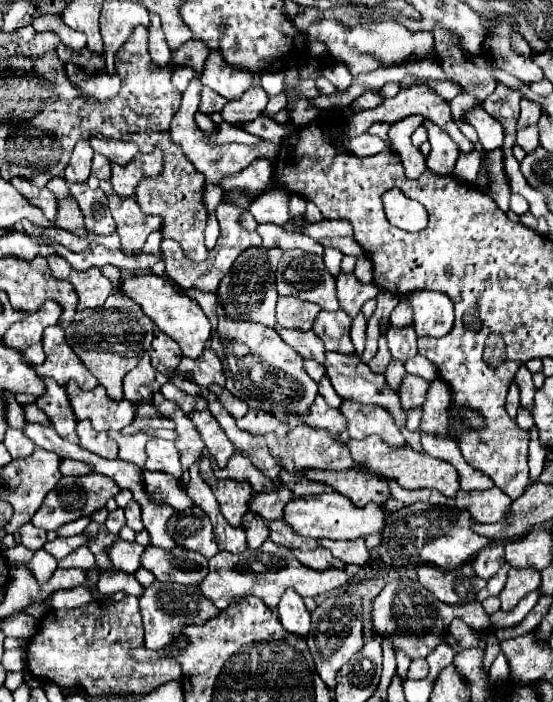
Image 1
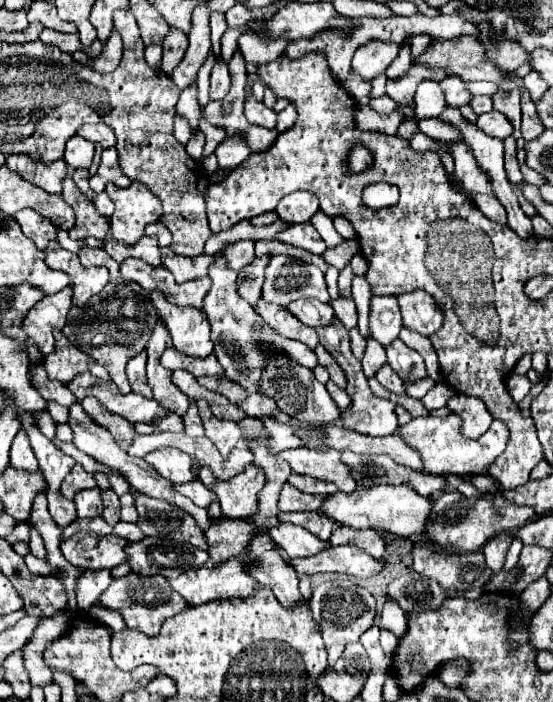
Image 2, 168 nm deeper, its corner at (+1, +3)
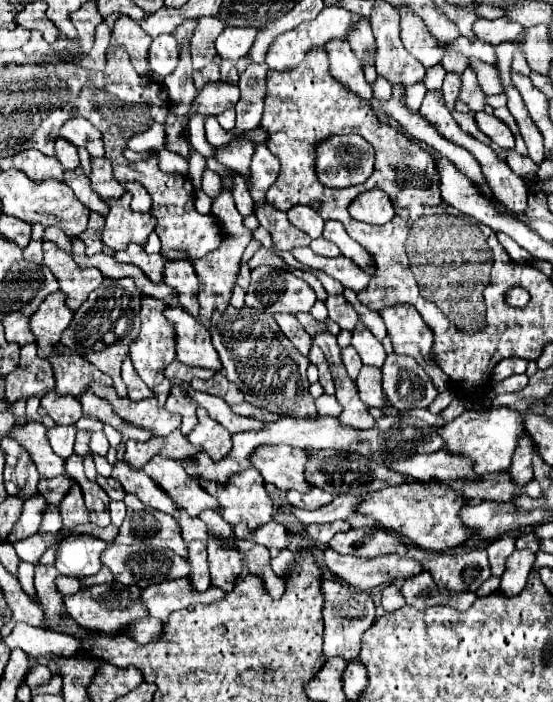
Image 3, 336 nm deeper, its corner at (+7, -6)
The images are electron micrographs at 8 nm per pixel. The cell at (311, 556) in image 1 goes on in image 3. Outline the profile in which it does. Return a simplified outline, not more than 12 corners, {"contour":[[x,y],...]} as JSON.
{"contour":[[269,521],[249,531],[235,525],[235,539],[263,543],[271,557],[287,547],[287,531],[281,523]]}

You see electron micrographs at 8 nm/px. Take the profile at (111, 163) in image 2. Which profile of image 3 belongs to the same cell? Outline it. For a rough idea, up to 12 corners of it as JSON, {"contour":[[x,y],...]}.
{"contour":[[91,159],[91,185],[103,199],[119,199],[125,187],[111,161]]}

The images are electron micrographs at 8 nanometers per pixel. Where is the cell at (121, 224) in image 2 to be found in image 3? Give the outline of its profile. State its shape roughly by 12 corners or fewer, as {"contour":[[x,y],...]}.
{"contour":[[131,193],[109,199],[101,239],[113,251],[145,245],[151,213],[131,211]]}

